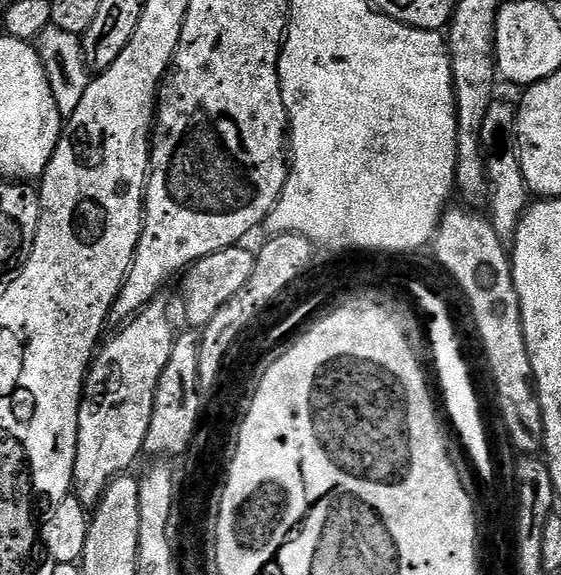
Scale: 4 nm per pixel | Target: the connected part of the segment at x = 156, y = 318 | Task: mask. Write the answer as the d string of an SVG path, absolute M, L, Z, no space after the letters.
M161 297L154 299L120 328L114 334L117 336L96 352L87 372L77 414L77 452L73 470L73 491L86 509L96 508L112 479L126 474L129 466L145 451L155 389L163 365L167 365L167 357L171 357L175 338L169 307L163 300Z

